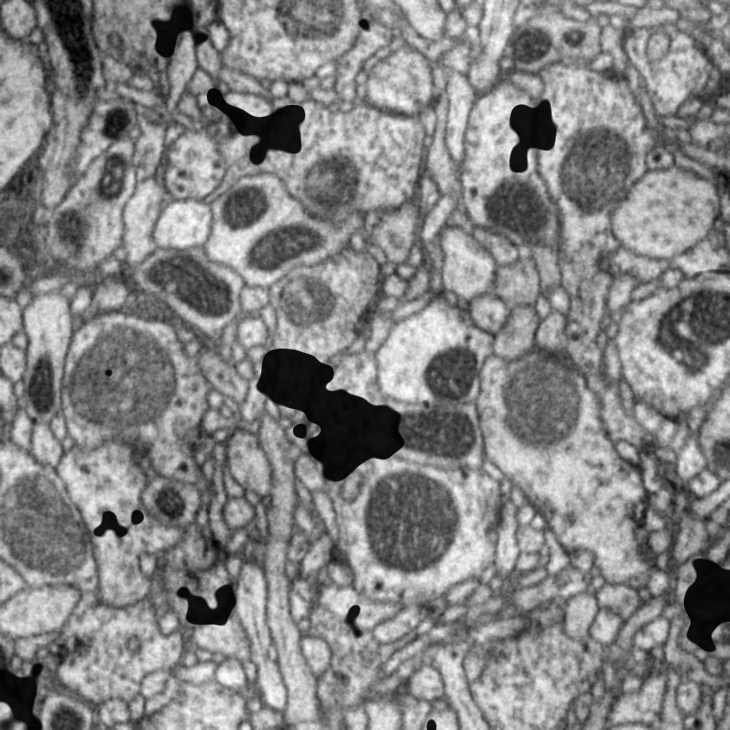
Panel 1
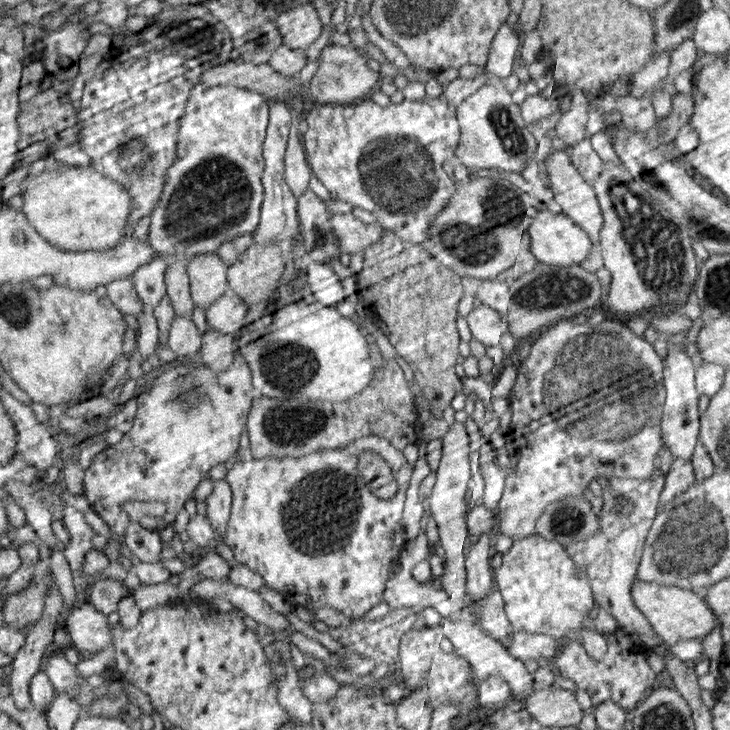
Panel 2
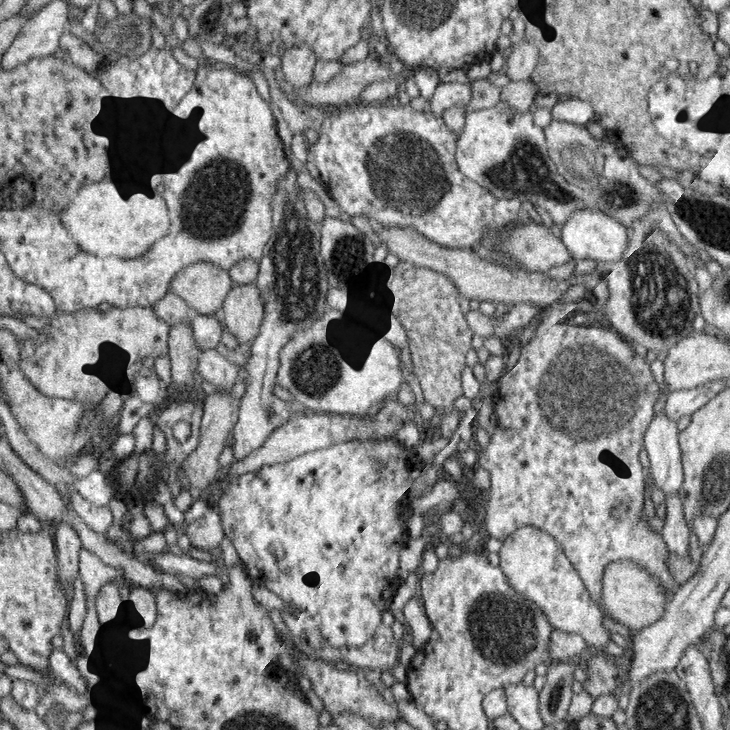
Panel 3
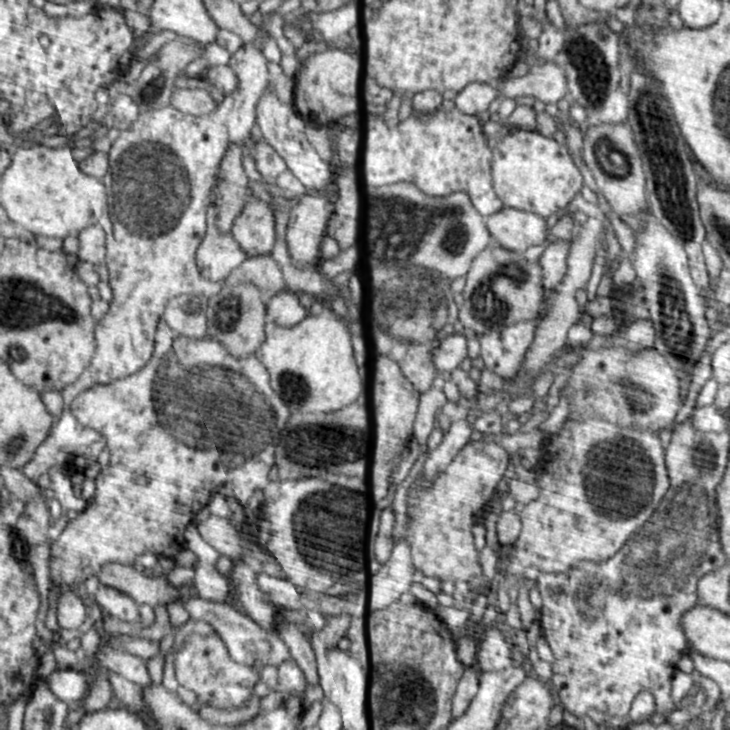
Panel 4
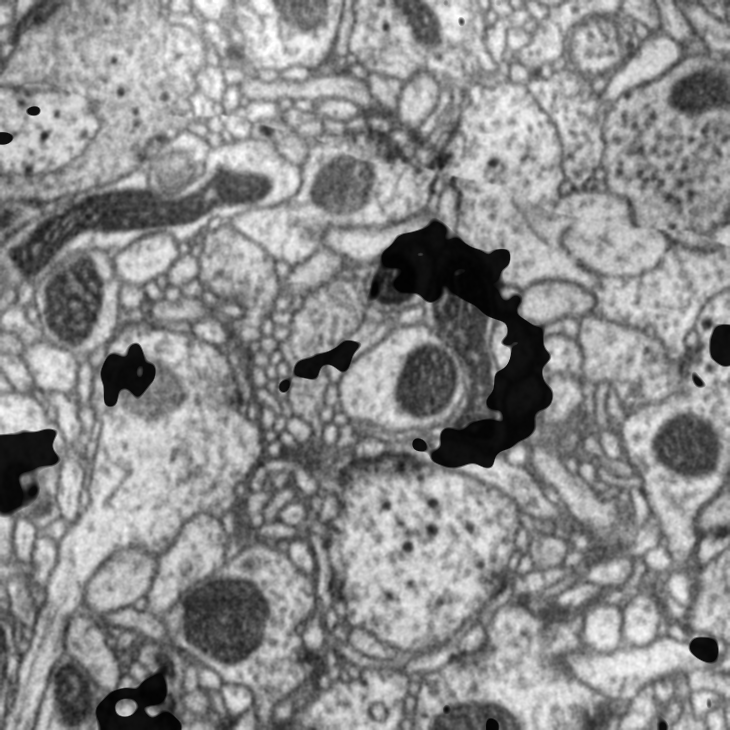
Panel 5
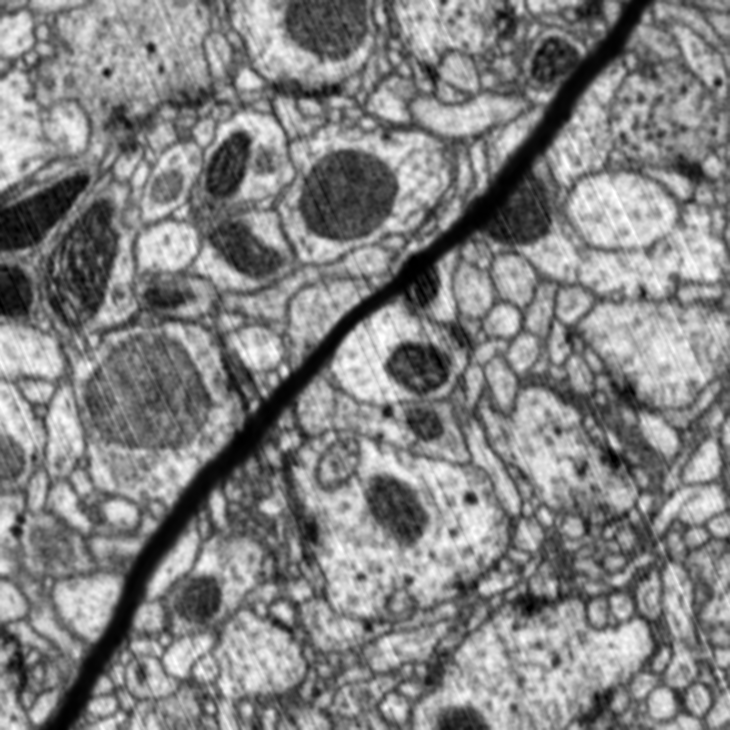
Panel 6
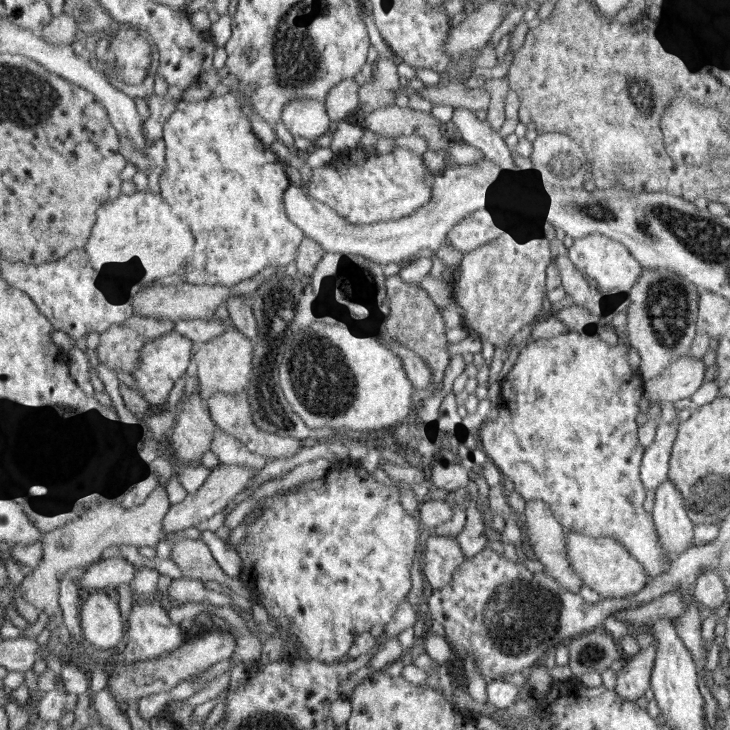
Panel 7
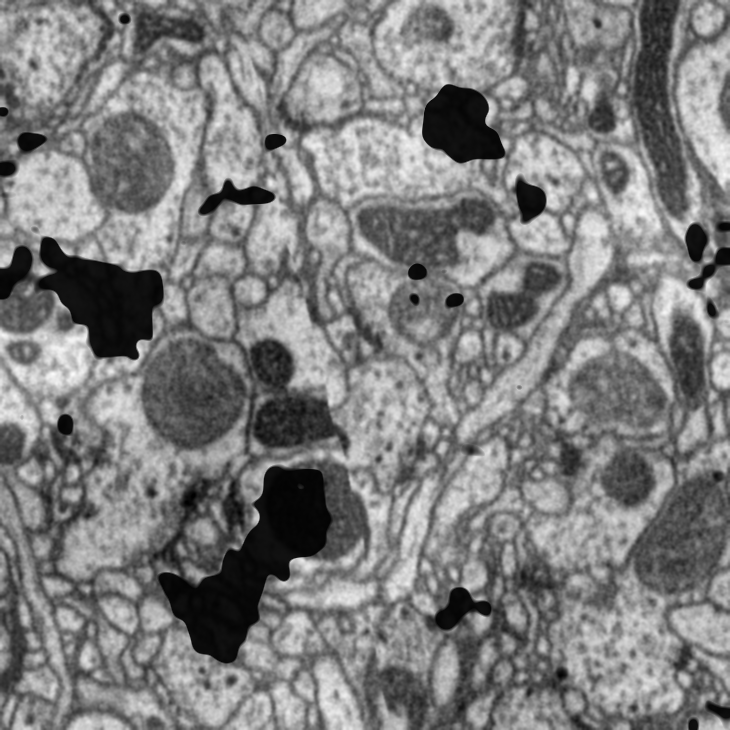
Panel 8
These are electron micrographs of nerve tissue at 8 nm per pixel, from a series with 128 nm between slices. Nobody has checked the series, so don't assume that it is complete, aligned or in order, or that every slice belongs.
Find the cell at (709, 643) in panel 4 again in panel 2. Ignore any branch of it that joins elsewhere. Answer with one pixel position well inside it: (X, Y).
(673, 614)

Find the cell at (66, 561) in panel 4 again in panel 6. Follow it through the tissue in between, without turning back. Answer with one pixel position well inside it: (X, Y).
(545, 438)

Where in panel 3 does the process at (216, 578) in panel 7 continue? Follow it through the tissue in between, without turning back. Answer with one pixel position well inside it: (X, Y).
(206, 532)

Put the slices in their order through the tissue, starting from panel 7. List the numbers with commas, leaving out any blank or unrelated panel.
7, 5, 3, 6, 2, 1, 8, 4

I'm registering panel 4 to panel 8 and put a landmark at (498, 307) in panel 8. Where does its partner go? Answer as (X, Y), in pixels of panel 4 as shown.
(489, 308)

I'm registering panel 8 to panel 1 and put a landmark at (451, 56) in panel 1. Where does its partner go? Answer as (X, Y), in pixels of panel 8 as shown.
(280, 67)

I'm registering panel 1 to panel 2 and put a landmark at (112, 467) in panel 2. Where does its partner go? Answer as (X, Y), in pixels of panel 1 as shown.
(619, 476)

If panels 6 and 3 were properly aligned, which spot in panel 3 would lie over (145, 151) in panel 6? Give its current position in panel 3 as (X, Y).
(603, 133)

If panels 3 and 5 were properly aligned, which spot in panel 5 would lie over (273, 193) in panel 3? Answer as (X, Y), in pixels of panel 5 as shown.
(478, 205)

